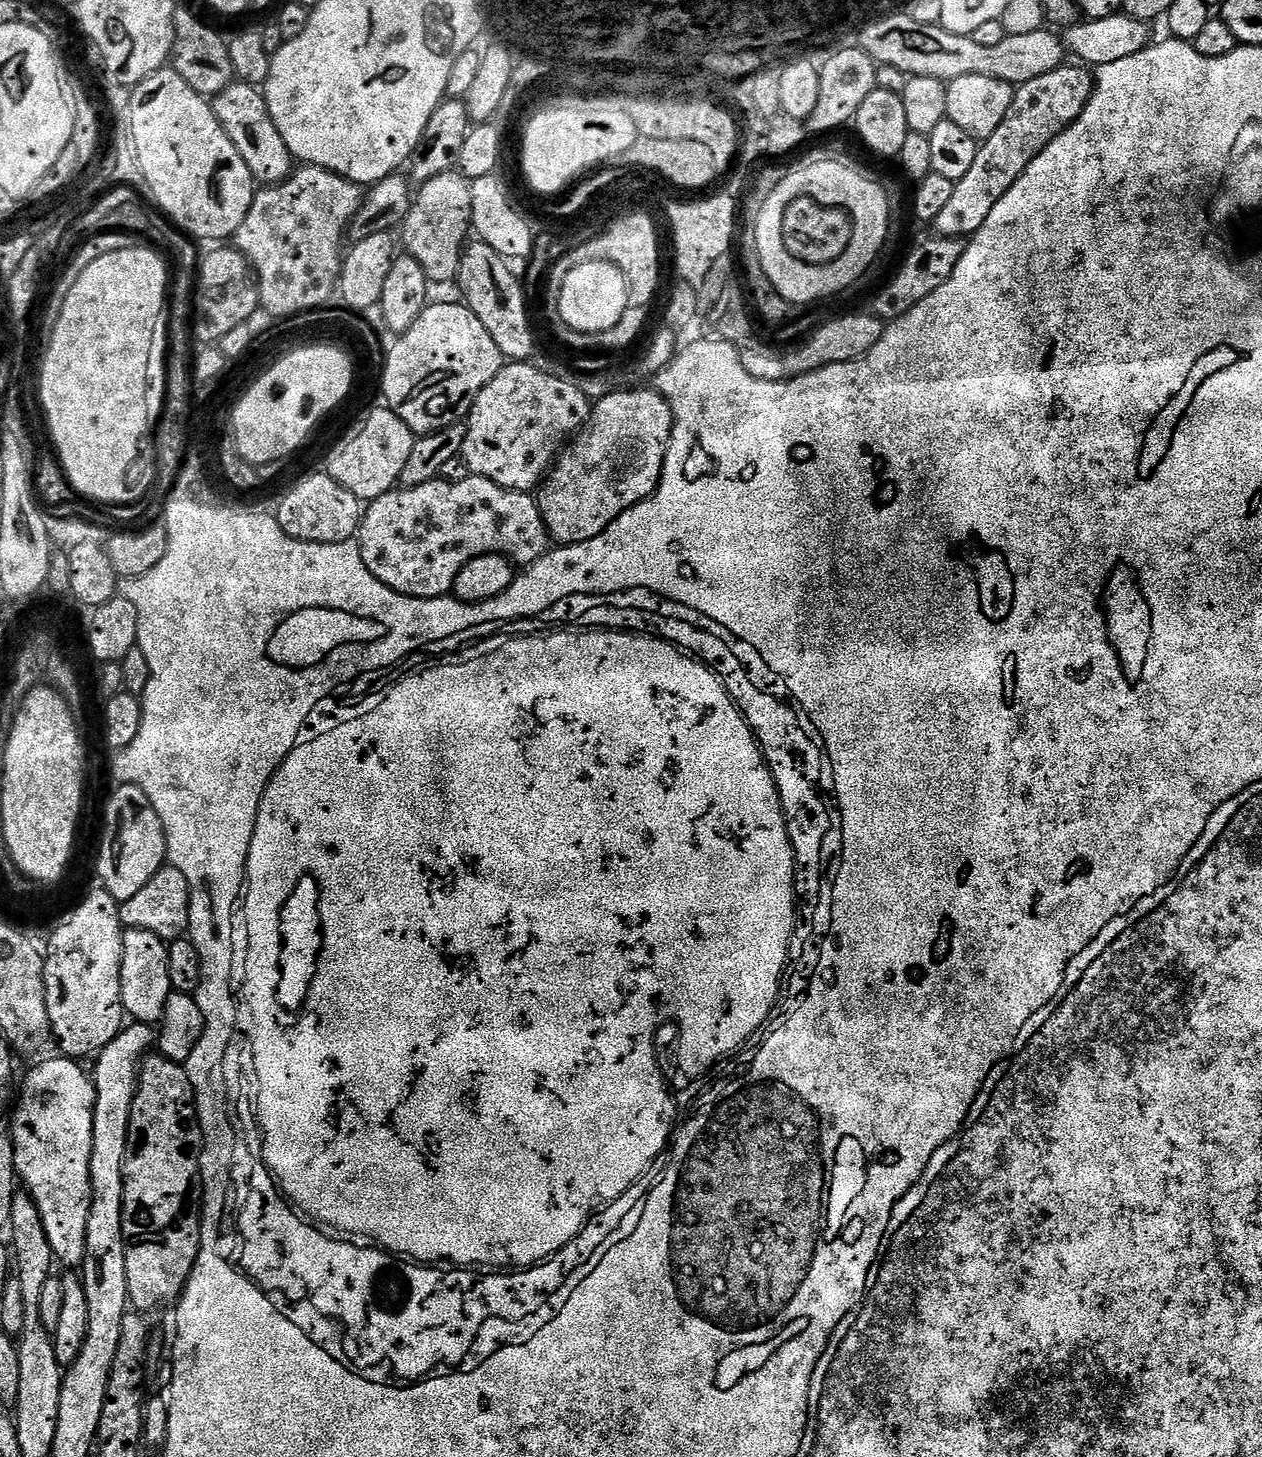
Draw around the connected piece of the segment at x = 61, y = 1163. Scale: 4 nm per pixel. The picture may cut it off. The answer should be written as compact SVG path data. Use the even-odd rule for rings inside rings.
M59 1059L44 1060L37 1068L29 1070L28 1077L20 1088L20 1101L12 1116L10 1135L17 1177L38 1206L38 1214L42 1218L42 1226L46 1228L46 1238L50 1240L53 1257L59 1263L61 1260L64 1264L78 1266L84 1260L84 1223L88 1217L88 1199L92 1197L92 1187L88 1181L88 1155L92 1149L96 1086L93 1077L89 1073L87 1076L77 1061Z

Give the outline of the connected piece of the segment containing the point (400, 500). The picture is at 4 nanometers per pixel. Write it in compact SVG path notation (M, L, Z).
M473 475L465 481L431 480L422 486L400 486L382 494L363 509L358 543L366 570L370 570L378 582L390 586L390 590L398 594L423 600L449 595L462 566L479 556L496 552L508 557L513 565L531 566L550 552L548 527L544 525L537 497L498 486L490 482L490 478Z

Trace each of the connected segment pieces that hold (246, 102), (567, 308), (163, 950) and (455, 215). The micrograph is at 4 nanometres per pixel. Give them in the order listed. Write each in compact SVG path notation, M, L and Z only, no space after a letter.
M233 82L226 90L219 92L211 101L212 113L218 118L222 130L234 142L238 154L242 154L242 162L250 166L253 181L260 186L281 184L294 171L294 158L278 134L278 126L274 126L274 118L270 118L268 104L264 101L264 93L259 87Z
M588 260L585 264L575 264L562 282L559 320L566 322L566 326L575 332L598 334L602 330L610 330L610 326L615 326L629 307L628 280L623 270L608 260Z
M129 928L123 933L120 958L120 997L124 1011L135 1023L156 1026L172 990L168 973L168 944L148 930Z
M453 170L446 174L438 174L438 178L432 178L426 183L419 185L415 193L412 208L406 214L402 225L402 248L407 255L412 256L426 270L429 281L433 285L448 284L460 275L460 263L464 253L464 245L469 243L472 226L472 207L470 206L471 183L459 170Z

